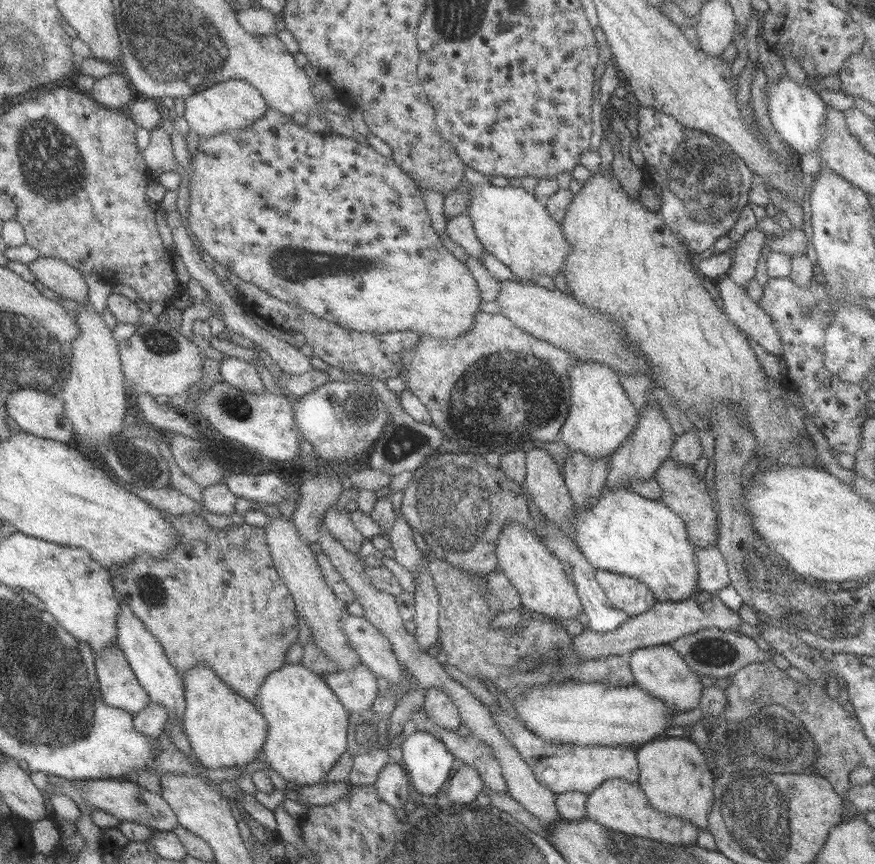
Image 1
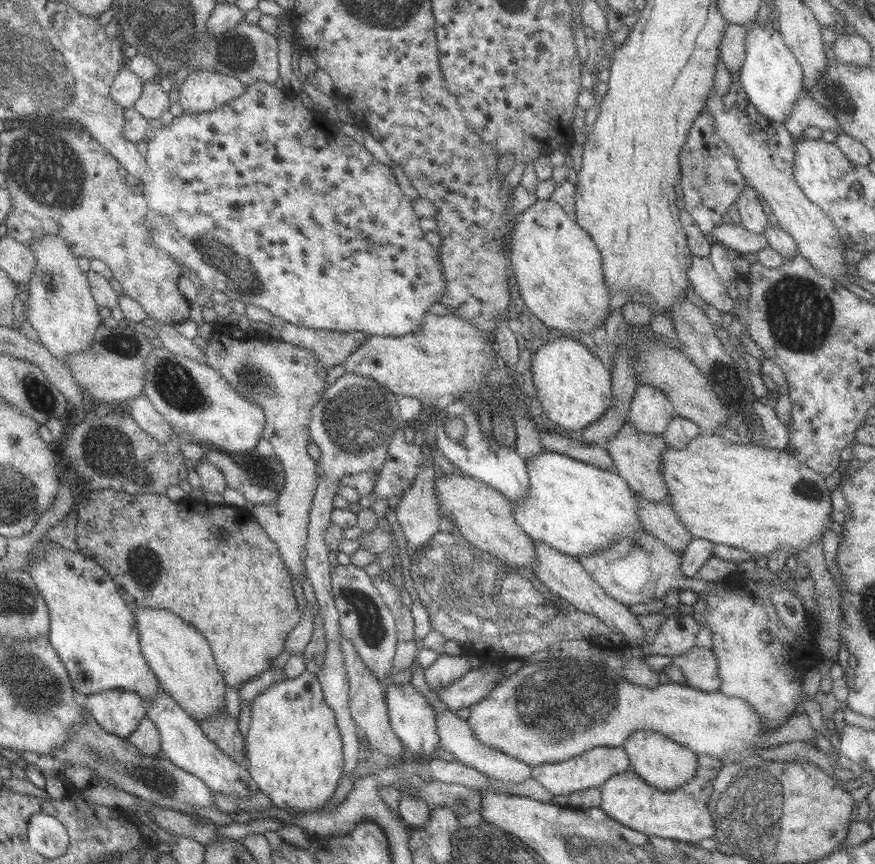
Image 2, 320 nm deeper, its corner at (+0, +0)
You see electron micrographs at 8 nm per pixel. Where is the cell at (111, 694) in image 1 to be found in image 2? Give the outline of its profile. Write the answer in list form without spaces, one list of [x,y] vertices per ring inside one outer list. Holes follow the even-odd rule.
[[[125,689],[88,695],[83,708],[94,717],[102,730],[120,739],[128,739],[147,716],[142,697]]]

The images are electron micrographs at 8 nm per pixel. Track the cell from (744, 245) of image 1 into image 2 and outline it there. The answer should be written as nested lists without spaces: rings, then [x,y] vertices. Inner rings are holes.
[[[747,184],[736,203],[739,211],[738,223],[754,234],[764,234],[764,230],[770,226],[760,199],[754,188]]]

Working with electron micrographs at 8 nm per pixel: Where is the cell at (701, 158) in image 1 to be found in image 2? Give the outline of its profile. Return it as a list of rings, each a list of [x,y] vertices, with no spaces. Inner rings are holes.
[[[706,111],[698,115],[680,151],[681,178],[685,210],[704,235],[712,234],[723,223],[724,214],[737,203],[746,188],[745,176],[738,170],[738,161],[728,143],[715,131],[714,117]]]

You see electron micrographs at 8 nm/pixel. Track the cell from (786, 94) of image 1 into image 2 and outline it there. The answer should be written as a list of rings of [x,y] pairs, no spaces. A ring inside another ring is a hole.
[[[754,20],[749,23],[744,23],[743,26],[747,28],[745,32],[746,54],[741,69],[736,77],[741,83],[742,88],[746,91],[750,102],[769,119],[776,122],[783,122],[783,120],[790,114],[794,101],[804,96],[804,84],[803,84],[803,70],[794,53],[786,46],[782,33],[780,30],[776,30],[772,23],[763,25],[760,22]]]

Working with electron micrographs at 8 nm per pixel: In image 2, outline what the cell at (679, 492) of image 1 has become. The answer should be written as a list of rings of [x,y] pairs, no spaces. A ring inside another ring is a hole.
[[[630,421],[622,425],[622,428],[605,444],[609,452],[611,467],[617,472],[636,493],[646,500],[670,504],[669,488],[662,478],[662,455],[668,447],[662,435],[650,435],[640,432]]]

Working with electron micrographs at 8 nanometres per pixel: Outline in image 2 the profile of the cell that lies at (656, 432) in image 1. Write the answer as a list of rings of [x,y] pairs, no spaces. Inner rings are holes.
[[[651,384],[636,386],[628,421],[640,432],[661,435],[676,416],[674,405],[661,388]]]

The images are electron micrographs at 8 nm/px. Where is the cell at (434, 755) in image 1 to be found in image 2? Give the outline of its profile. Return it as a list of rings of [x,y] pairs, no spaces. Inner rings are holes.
[[[390,684],[385,686],[386,705],[388,705],[388,716],[392,731],[398,736],[402,745],[406,748],[407,754],[416,754],[415,758],[433,758],[432,754],[440,747],[440,738],[436,730],[437,714],[430,702],[415,690],[412,684]]]

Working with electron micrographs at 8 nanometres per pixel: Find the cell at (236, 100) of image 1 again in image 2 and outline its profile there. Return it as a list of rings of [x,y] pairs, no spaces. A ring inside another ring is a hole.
[[[212,69],[190,71],[179,86],[179,103],[188,113],[208,112],[238,98],[245,87],[237,78]]]

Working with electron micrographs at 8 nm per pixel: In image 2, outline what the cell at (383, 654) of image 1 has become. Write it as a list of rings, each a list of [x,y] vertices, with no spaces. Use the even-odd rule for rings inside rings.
[[[447,710],[443,714],[438,714],[436,719],[436,730],[438,730],[438,736],[440,738],[440,747],[450,752],[456,761],[471,766],[500,782],[509,782],[510,784],[522,784],[527,780],[530,780],[532,767],[528,766],[525,762],[518,760],[512,756],[508,756],[503,752],[500,752],[497,748],[488,747],[482,745],[474,731],[470,729],[468,720],[459,719],[455,715],[456,712]]]

